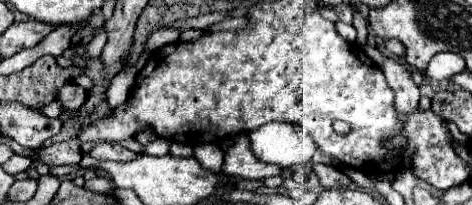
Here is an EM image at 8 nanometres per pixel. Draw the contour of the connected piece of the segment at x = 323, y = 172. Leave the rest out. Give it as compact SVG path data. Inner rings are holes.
M313 164L315 174L319 176L319 182L323 188L347 188L351 184L349 176L345 176L345 172L327 166L327 164Z

